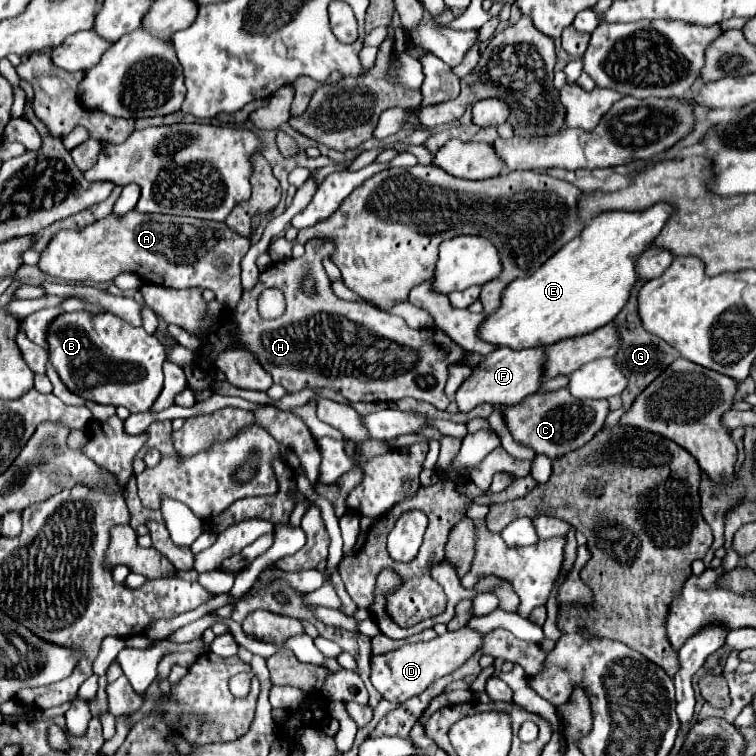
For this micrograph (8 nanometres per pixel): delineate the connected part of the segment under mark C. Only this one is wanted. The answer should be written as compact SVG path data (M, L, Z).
M558 389L552 393L528 395L522 403L502 407L502 411L516 443L534 449L534 453L538 455L556 459L560 455L580 449L602 429L604 419L608 415L608 401L606 399L580 401L572 397L566 389Z

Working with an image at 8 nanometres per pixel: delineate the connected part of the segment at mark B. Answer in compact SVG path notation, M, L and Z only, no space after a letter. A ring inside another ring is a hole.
M88 311L62 313L50 323L46 343L50 351L50 363L60 375L62 383L74 395L79 395L85 400L102 405L124 406L131 413L144 413L152 407L152 403L162 391L164 383L162 365L166 359L164 345L158 341L158 337L146 333L142 327L132 327L112 313L98 313L98 315L92 315Z

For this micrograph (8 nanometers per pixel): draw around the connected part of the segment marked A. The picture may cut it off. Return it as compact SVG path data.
M136 209L126 215L108 215L82 229L62 229L40 254L38 267L50 277L64 281L112 281L120 273L136 273L142 283L162 287L212 289L224 307L234 307L242 295L240 261L250 249L250 237L240 237L226 223L148 215Z

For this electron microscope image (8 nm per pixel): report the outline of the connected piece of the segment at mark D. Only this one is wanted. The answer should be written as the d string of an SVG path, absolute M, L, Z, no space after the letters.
M462 627L458 631L448 631L428 643L404 645L384 655L372 655L370 657L370 681L384 699L402 703L414 695L420 695L436 679L458 669L468 657L474 655L474 651L482 645L482 639L484 639L482 633Z

